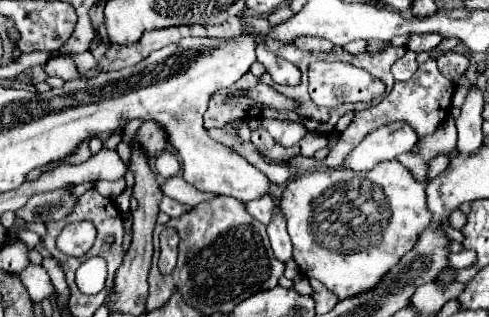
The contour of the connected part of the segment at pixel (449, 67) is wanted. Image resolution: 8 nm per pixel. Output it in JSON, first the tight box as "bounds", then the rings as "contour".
{"bounds":[438,52,468,82],"contour":[[[444,52],[438,56],[438,70],[456,82],[468,70],[468,58],[458,52]]]}

